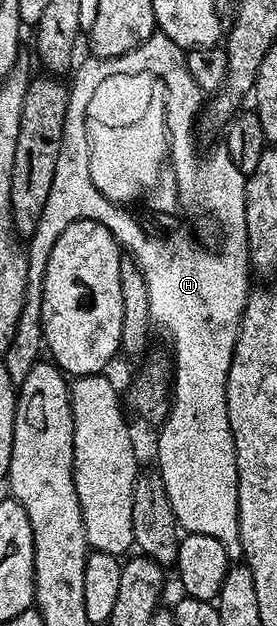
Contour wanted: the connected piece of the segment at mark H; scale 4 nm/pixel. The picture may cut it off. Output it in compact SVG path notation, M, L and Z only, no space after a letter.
M159 30L152 33L150 38L146 38L146 42L142 42L134 50L130 50L126 54L122 54L118 58L106 58L105 60L97 60L95 58L88 58L88 61L81 66L80 69L75 69L76 77L70 80L70 91L68 93L68 109L66 110L66 122L64 123L64 137L62 138L62 146L60 147L60 153L58 154L58 166L54 166L54 182L50 182L50 198L46 198L46 206L42 210L42 218L38 218L38 226L34 230L34 234L30 237L26 244L26 251L28 254L28 296L32 298L39 298L44 294L44 271L46 270L46 262L50 258L50 250L54 250L54 242L58 238L58 234L62 234L62 230L66 230L66 226L70 226L70 222L78 222L79 220L93 220L98 222L102 226L106 226L113 234L116 235L117 241L127 251L130 256L135 260L137 266L140 268L142 274L145 276L146 287L150 296L150 314L152 315L152 324L158 326L158 324L168 324L168 332L172 335L172 356L174 361L174 391L170 396L170 407L168 409L168 417L165 418L164 423L159 425L158 432L160 437L156 440L156 456L160 459L160 465L158 465L158 471L162 482L166 482L166 494L170 494L170 506L174 506L174 514L176 520L180 523L181 529L185 533L193 532L194 534L210 534L210 538L218 538L218 542L222 542L222 546L228 548L229 557L236 558L241 555L240 550L240 523L238 522L238 466L236 465L236 447L234 446L234 438L232 437L232 431L230 430L230 418L226 414L226 382L228 380L216 380L216 368L208 368L208 364L230 364L234 358L234 346L236 345L236 339L240 333L240 319L244 313L244 307L248 304L248 297L250 295L250 287L248 288L248 276L250 277L250 261L248 258L248 239L246 238L246 194L244 193L244 181L245 177L238 170L238 166L234 166L234 162L230 162L228 152L223 146L216 146L216 149L208 156L208 161L204 166L197 167L196 178L200 180L201 186L203 186L210 198L212 208L216 211L216 216L219 216L220 226L218 226L218 232L216 232L216 240L212 246L206 246L206 248L198 248L196 244L190 242L190 248L188 248L188 242L186 242L186 234L180 234L174 238L174 242L154 242L150 238L144 238L144 234L138 230L138 224L144 222L150 212L144 210L144 208L136 208L136 206L126 206L128 210L127 216L116 216L119 206L117 204L110 204L102 198L102 194L98 192L96 184L94 184L94 176L92 176L92 144L93 140L83 137L83 111L84 103L88 100L88 97L92 96L93 87L97 85L101 77L104 77L105 73L112 73L112 68L156 68L156 72L160 72L160 77L164 76L165 80L168 80L169 92L172 92L172 97L169 97L169 124L172 128L172 136L179 140L179 142L186 142L192 136L192 128L197 127L198 117L202 112L202 93L194 82L194 78L190 78L190 70L186 63L185 49L179 48L176 43L168 37L165 32Z

